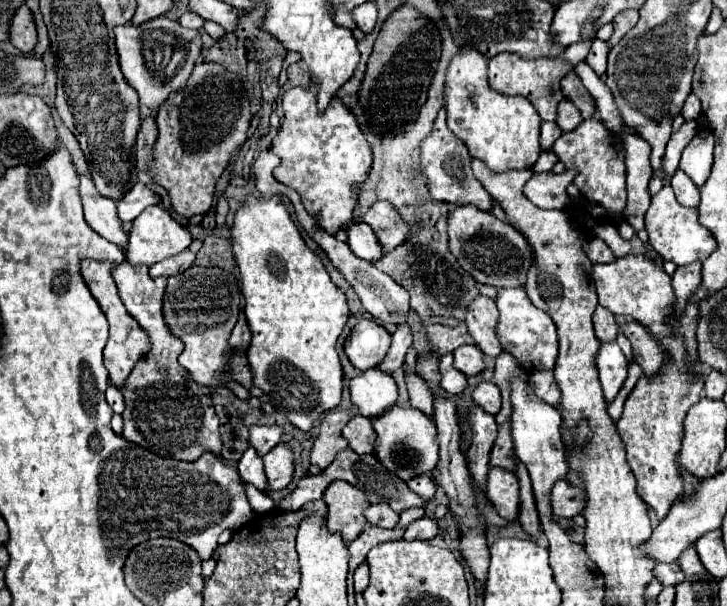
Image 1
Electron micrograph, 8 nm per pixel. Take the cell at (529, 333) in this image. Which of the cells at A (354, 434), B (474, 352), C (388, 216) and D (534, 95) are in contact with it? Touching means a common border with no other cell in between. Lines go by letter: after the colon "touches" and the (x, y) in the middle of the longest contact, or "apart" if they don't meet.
A: apart
B: apart
C: apart
D: apart

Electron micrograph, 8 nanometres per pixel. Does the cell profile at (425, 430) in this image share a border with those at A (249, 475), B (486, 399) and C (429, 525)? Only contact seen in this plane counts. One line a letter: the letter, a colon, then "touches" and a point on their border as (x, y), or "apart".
A: apart
B: apart
C: apart

